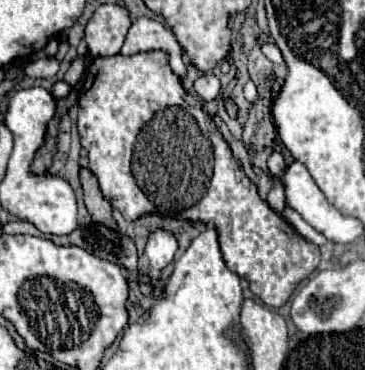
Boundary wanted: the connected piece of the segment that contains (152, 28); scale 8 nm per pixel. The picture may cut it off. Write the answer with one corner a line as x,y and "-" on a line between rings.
137,18
129,28
121,54
131,56
131,54
139,54
139,52
149,52
149,50
165,50
173,60
175,74
183,76
187,72
183,58
181,58
183,50
179,46
177,38
173,36
173,32
157,20

